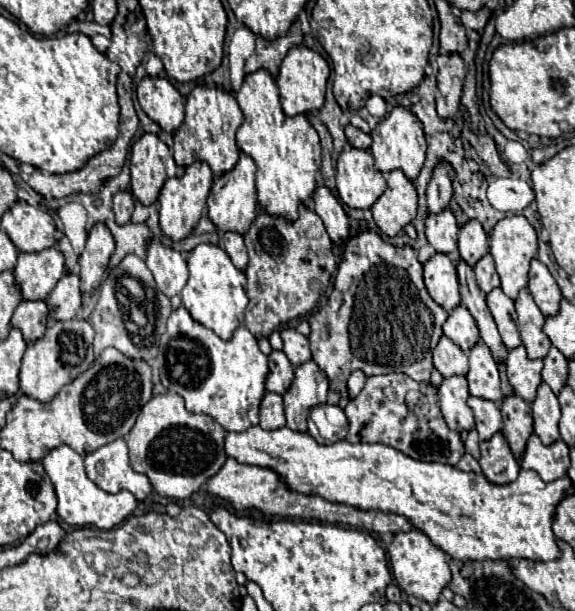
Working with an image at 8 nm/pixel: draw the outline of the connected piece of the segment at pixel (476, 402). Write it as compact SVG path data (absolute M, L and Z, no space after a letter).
M470 396L468 406L474 412L476 430L480 434L480 440L488 440L492 434L502 430L502 414L500 414L500 406L496 402L488 402L484 398Z

